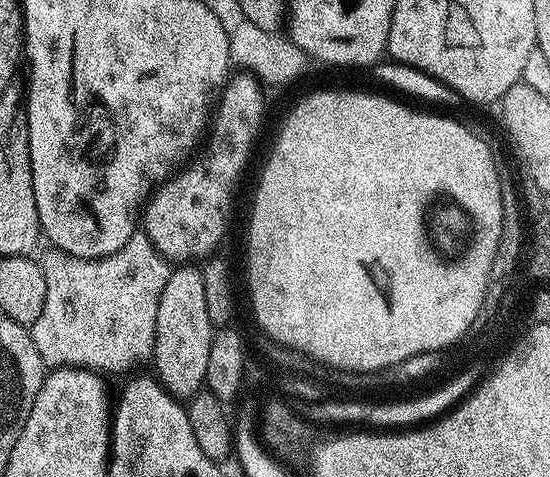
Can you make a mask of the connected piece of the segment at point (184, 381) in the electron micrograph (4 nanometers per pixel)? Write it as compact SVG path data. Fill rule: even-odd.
M184 262L173 267L162 299L158 302L158 322L151 363L156 364L154 375L170 395L191 398L206 384L206 366L210 362L210 346L214 326L206 314L206 286L203 271L195 263Z

